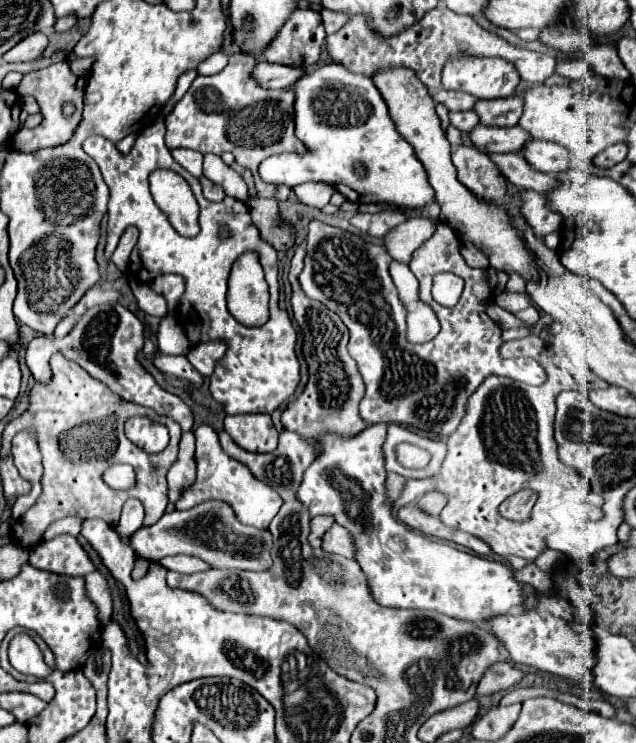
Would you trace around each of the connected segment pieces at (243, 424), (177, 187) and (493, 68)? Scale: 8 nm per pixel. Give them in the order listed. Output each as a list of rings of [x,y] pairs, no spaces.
[[[237,414],[225,418],[225,430],[247,452],[273,452],[277,448],[277,430],[271,416]]]
[[[157,170],[149,176],[149,185],[155,203],[167,214],[177,234],[195,238],[199,230],[199,204],[189,184],[171,170]]]
[[[453,58],[443,70],[443,88],[469,92],[475,98],[505,98],[517,92],[521,78],[517,68],[501,58]]]

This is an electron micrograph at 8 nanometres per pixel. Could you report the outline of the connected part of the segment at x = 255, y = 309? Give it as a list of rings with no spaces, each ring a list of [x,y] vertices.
[[[247,252],[235,261],[230,272],[227,292],[229,312],[245,326],[261,326],[269,318],[267,302],[269,290],[262,266],[253,252]]]

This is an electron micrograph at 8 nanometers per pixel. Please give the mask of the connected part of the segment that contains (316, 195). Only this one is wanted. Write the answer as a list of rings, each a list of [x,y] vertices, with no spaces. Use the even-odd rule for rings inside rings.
[[[303,184],[303,186],[297,186],[295,188],[295,194],[297,198],[311,206],[311,208],[317,208],[321,210],[325,204],[329,204],[329,198],[331,198],[331,192],[335,192],[329,184]]]

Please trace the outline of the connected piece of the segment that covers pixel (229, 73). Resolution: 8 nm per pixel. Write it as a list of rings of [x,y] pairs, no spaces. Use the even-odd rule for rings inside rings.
[[[235,52],[229,56],[229,64],[219,74],[197,76],[187,94],[175,104],[173,112],[165,118],[167,124],[165,144],[169,150],[191,148],[201,154],[231,152],[237,164],[251,170],[257,188],[255,198],[273,198],[277,202],[283,202],[287,200],[291,190],[287,186],[263,182],[257,174],[257,166],[271,154],[279,152],[305,154],[307,148],[295,136],[293,92],[265,90],[263,86],[257,86],[257,78],[253,78],[255,64],[257,64],[255,56]]]

